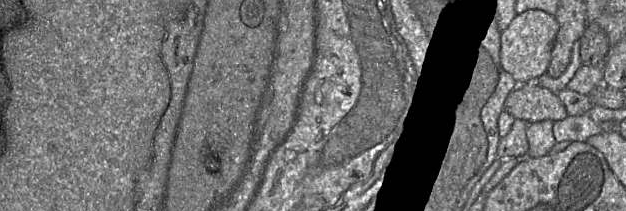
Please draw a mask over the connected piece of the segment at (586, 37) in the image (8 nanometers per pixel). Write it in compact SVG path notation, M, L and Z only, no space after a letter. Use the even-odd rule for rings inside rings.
M588 22L580 41L580 58L583 65L602 65L609 52L609 39L605 31L594 22Z

